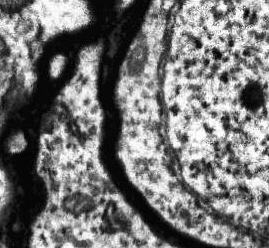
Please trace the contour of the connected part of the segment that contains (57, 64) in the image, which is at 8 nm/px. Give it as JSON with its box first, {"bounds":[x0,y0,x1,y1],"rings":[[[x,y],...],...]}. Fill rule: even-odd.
{"bounds":[44,51,70,81],"rings":[[[58,51],[58,53],[52,53],[52,55],[46,59],[44,71],[46,71],[48,79],[54,79],[54,81],[58,81],[58,79],[62,79],[62,77],[66,75],[66,69],[68,69],[68,65],[70,65],[70,59],[68,59],[68,55]]]}

